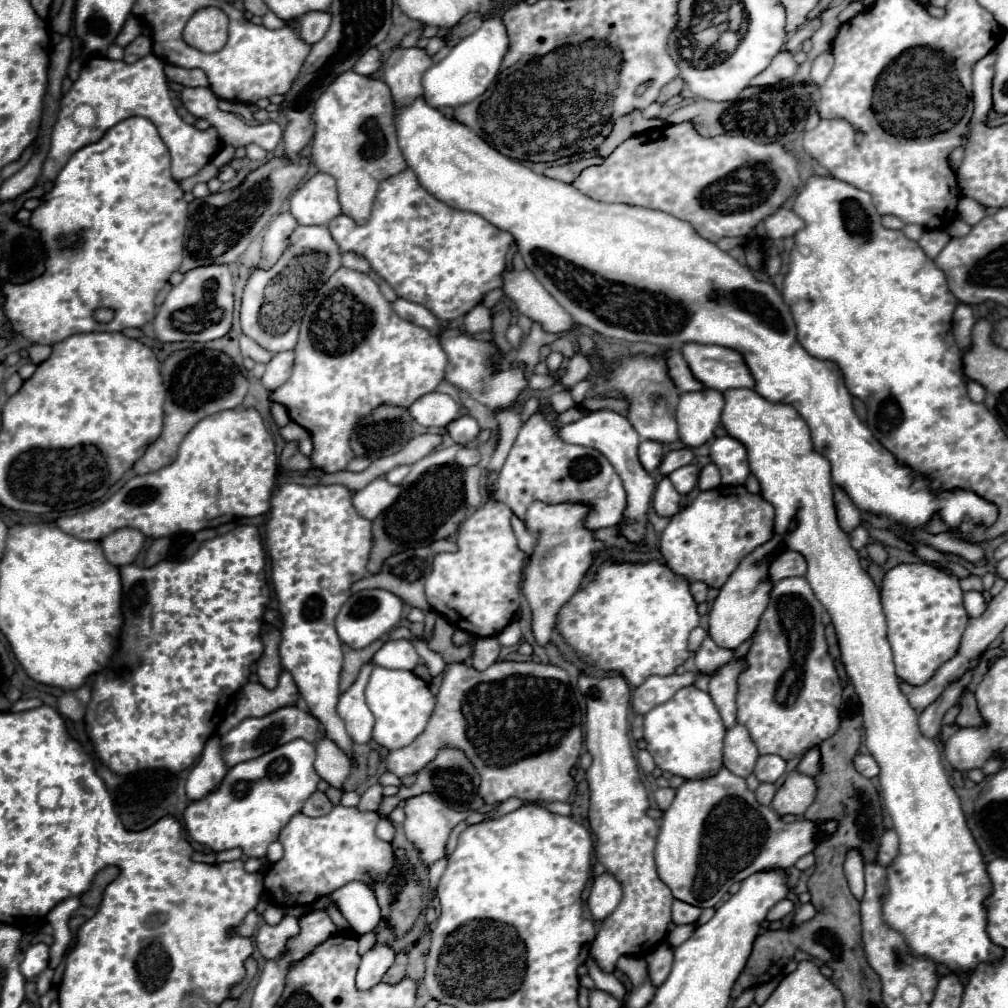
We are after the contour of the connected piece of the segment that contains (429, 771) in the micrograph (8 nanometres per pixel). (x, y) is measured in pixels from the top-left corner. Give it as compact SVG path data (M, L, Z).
M442 748L438 752L438 756L424 770L420 770L416 774L416 784L412 788L400 788L398 794L394 794L394 796L386 796L380 802L378 812L382 816L390 816L390 812L398 806L398 802L418 796L418 794L424 794L424 792L432 794L432 796L440 796L442 802L446 802L450 808L464 812L464 810L470 810L470 804L478 792L478 784L480 784L480 776L478 776L476 768L472 766L472 762L466 758L466 754L460 750L454 750L454 748Z

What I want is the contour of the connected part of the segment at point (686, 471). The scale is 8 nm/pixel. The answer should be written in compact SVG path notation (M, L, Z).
M690 464L690 466L682 466L682 468L674 470L668 478L670 478L670 482L674 484L674 488L676 488L680 494L688 494L688 492L696 486L698 474L700 474L698 466Z

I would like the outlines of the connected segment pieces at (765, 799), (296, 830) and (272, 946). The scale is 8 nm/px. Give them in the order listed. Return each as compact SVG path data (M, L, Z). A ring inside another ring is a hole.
M760 784L758 790L756 790L756 798L758 798L758 802L764 804L764 806L770 806L774 794L776 794L776 786L774 786L774 784Z
M338 804L330 814L320 816L320 818L310 818L302 812L294 814L294 818L284 826L284 830L280 834L280 844L284 846L284 856L276 864L272 864L272 868L264 876L264 886L270 892L270 896L274 898L274 902L280 906L312 904L318 898L332 894L334 890L342 888L344 884L348 884L352 880L360 880L364 884L374 886L376 884L374 876L376 876L378 882L384 882L394 866L394 848L390 842L384 842L374 834L378 820L380 820L378 812L362 812L356 806L348 808L342 804Z
M284 916L278 926L262 924L256 936L256 946L266 960L282 960L286 952L286 942L298 936L298 920L294 916Z

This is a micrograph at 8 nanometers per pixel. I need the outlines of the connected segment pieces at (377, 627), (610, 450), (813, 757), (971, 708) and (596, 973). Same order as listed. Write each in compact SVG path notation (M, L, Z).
M388 590L356 592L340 608L340 612L336 616L336 632L338 632L340 640L344 644L348 644L350 648L356 648L356 650L366 648L368 644L382 638L384 634L388 634L398 624L400 616L402 616L402 606L404 606L404 602Z
M538 398L540 408L538 412L556 426L556 434L560 440L564 440L566 444L580 444L586 448L594 448L598 452L602 452L608 462L614 466L614 470L618 472L618 476L624 482L624 490L628 496L628 506L624 512L624 522L622 522L622 534L632 540L632 542L644 542L644 530L646 530L646 512L656 488L654 478L642 468L640 460L638 460L638 444L640 444L640 436L638 432L632 428L632 424L618 412L612 410L596 410L596 412L588 412L586 416L582 416L576 422L570 424L558 424L558 412L552 408L548 398Z
M818 748L810 750L810 752L808 752L808 754L802 758L802 762L800 762L800 766L798 766L796 770L800 770L802 774L808 774L808 776L818 774L818 770L822 770L822 762L820 762Z
M964 690L964 696L960 698L960 704L962 704L962 712L960 712L958 718L956 718L956 724L959 727L970 726L980 728L980 726L984 726L984 720L982 720L982 716L980 716L980 712L978 712L976 698L974 698L972 692Z
M588 958L586 964L588 964L588 970L590 970L588 974L590 974L590 978L594 980L596 988L598 988L598 990L606 990L606 994L614 994L614 998L618 998L618 1000L622 1002L622 998L624 998L624 994L626 994L624 984L622 984L614 974L602 972L592 958Z

